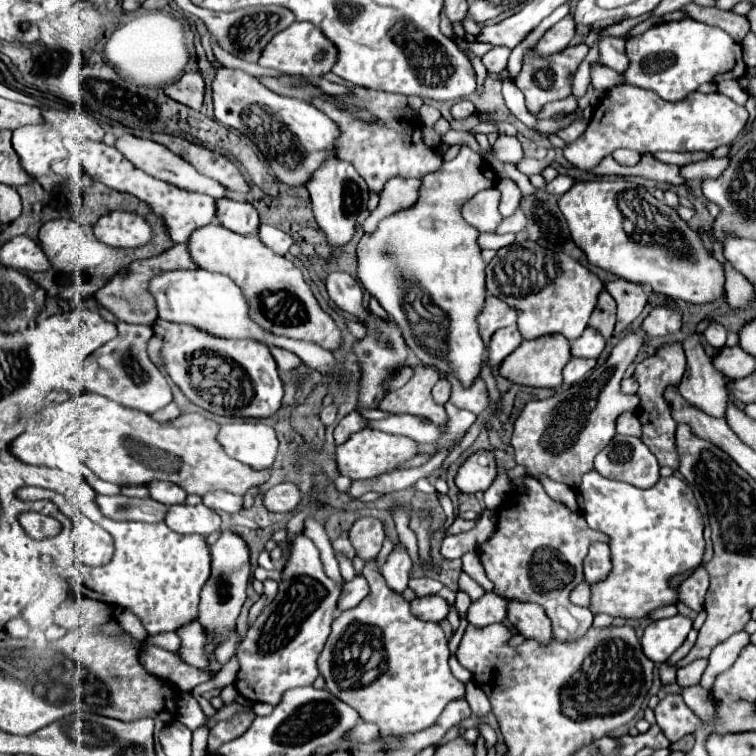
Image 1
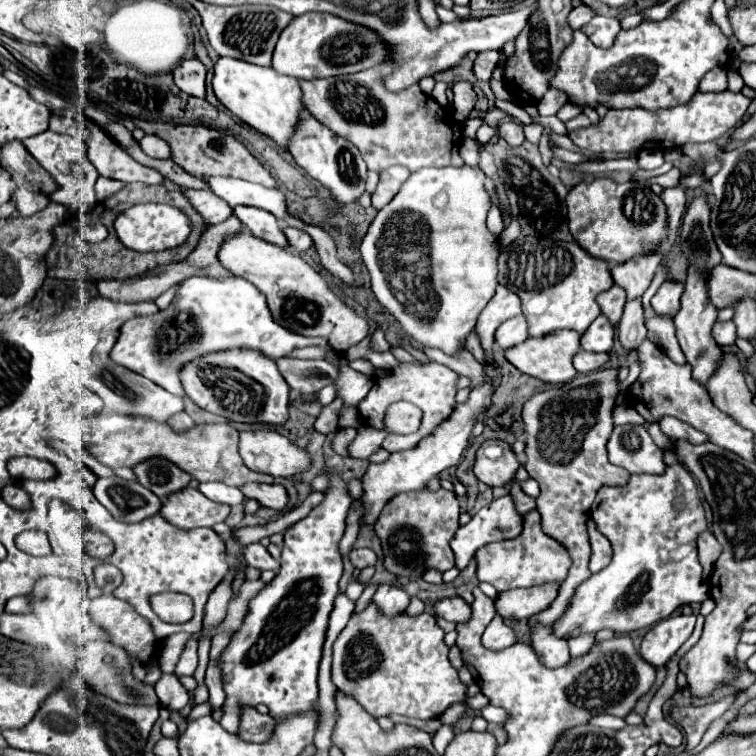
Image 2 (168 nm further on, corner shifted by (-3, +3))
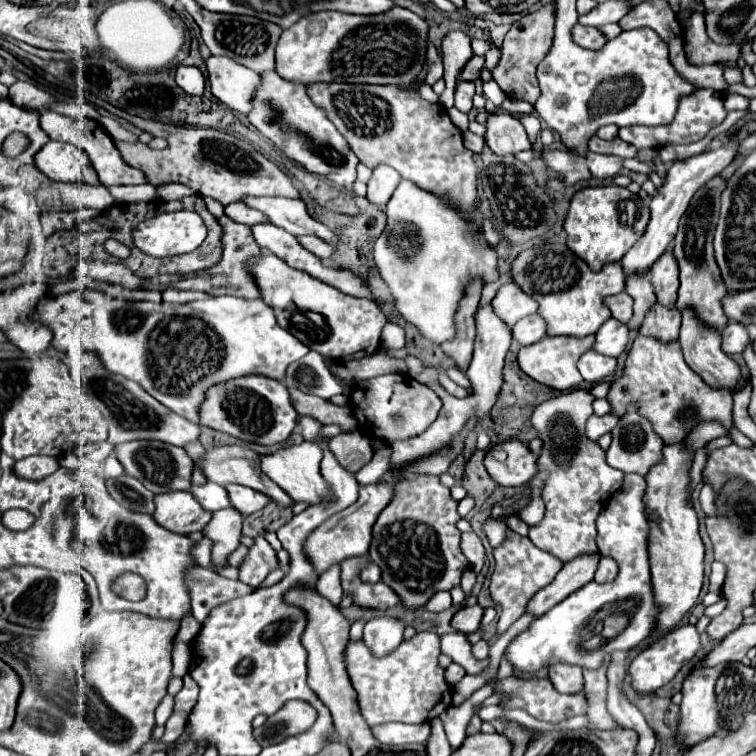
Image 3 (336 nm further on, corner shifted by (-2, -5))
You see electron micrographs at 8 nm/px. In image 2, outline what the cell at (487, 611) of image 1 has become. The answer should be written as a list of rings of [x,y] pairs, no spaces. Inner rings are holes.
[[[554,582],[536,588],[516,588],[500,592],[496,600],[496,610],[502,618],[516,618],[516,620],[530,618],[546,610],[556,596],[558,596],[558,586]]]

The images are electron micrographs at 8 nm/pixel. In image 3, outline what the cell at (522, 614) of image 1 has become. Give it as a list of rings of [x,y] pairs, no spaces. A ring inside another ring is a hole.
[[[565,662],[551,664],[551,666],[547,666],[547,676],[553,682],[555,690],[559,690],[559,692],[573,694],[583,688],[583,674],[581,674],[579,666],[569,666]]]

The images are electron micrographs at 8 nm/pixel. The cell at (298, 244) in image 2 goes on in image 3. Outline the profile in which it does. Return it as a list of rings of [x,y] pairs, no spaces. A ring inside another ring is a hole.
[[[299,236],[297,240],[299,240],[299,244],[301,244],[305,250],[309,250],[311,254],[315,254],[315,256],[321,258],[321,260],[327,260],[327,258],[335,252],[335,248],[333,248],[331,244],[323,242],[323,240],[315,238],[315,236]]]

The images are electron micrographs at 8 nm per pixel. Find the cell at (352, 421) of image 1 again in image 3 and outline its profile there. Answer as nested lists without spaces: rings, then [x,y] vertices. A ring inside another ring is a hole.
[[[355,430],[351,434],[339,434],[331,438],[329,450],[339,460],[339,464],[343,464],[343,468],[349,470],[351,474],[361,470],[373,458],[371,440],[361,430]]]

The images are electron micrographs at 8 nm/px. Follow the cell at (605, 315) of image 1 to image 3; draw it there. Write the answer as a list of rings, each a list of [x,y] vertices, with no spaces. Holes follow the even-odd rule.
[[[619,292],[615,296],[607,296],[603,302],[611,310],[611,316],[619,322],[627,322],[633,314],[633,298],[625,292]]]

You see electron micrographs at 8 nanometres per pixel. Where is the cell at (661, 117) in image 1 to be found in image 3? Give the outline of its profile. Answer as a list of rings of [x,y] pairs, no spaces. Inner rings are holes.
[[[697,90],[695,94],[683,98],[679,104],[679,110],[675,114],[675,120],[669,126],[629,126],[629,128],[619,128],[619,138],[625,140],[627,144],[639,148],[653,148],[659,150],[663,146],[677,146],[677,144],[693,144],[699,142],[707,136],[707,132],[715,126],[721,124],[727,116],[727,110],[723,106],[723,94],[715,90]]]

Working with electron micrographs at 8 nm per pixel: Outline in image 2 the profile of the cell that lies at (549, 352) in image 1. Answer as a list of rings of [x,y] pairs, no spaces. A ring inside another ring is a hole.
[[[560,330],[556,334],[548,334],[542,338],[526,338],[524,342],[508,348],[506,358],[510,364],[514,364],[520,372],[528,376],[534,376],[550,384],[566,384],[576,376],[572,358],[578,350],[580,350],[580,334],[574,330]]]

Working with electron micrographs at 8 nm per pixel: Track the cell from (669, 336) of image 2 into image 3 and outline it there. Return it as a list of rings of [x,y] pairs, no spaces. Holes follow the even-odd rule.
[[[655,304],[647,314],[643,326],[639,328],[639,334],[657,338],[661,342],[673,342],[679,338],[679,326],[681,326],[681,314],[677,308],[667,310]]]

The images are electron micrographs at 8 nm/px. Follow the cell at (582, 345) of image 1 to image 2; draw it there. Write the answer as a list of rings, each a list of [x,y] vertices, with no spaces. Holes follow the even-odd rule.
[[[600,314],[580,338],[580,346],[588,352],[610,352],[614,344],[614,326]]]

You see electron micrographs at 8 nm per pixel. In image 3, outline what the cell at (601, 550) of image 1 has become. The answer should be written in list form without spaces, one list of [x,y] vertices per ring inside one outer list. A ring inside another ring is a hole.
[[[601,556],[597,572],[595,572],[595,582],[599,582],[599,584],[611,582],[611,580],[615,580],[615,574],[617,574],[617,562],[609,556]]]

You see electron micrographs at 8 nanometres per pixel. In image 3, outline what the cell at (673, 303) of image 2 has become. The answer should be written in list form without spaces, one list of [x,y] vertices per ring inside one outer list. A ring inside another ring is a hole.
[[[667,250],[659,262],[655,262],[655,270],[651,272],[651,284],[655,288],[657,302],[661,306],[673,308],[677,302],[677,288],[679,288],[679,272],[677,272],[677,262]]]

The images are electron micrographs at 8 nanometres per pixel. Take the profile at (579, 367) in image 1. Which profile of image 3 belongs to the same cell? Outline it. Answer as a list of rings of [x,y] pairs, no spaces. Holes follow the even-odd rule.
[[[589,350],[579,358],[577,368],[585,382],[595,384],[595,382],[601,382],[601,380],[613,376],[613,372],[617,368],[617,358],[607,358],[607,356],[601,356],[601,354],[595,354]]]

